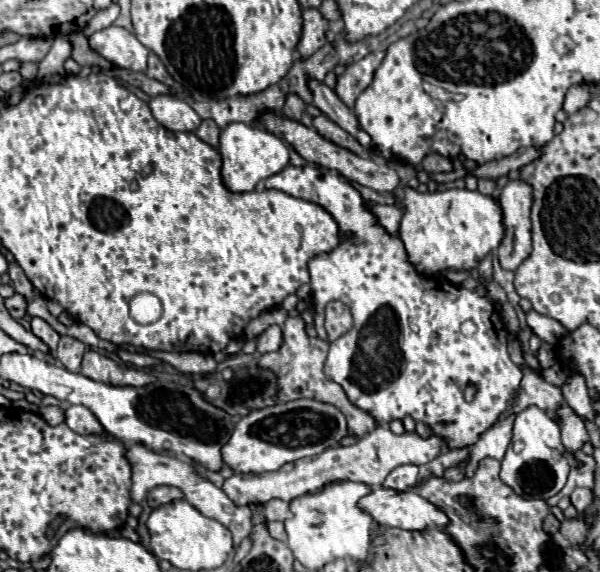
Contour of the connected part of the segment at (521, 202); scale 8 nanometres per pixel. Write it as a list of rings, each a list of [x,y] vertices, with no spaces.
[[[520,179],[508,181],[500,193],[500,209],[504,213],[504,241],[498,247],[502,269],[516,271],[516,267],[530,255],[530,207],[532,189]]]

